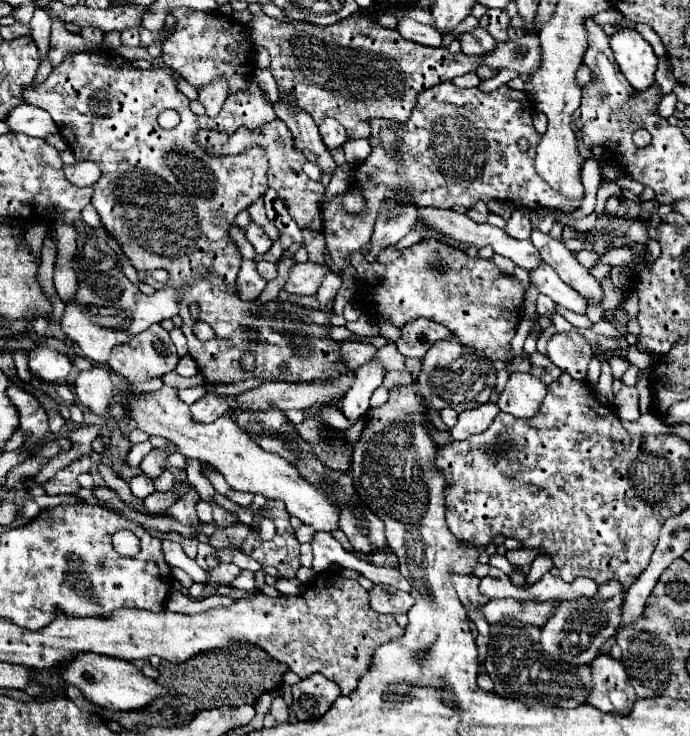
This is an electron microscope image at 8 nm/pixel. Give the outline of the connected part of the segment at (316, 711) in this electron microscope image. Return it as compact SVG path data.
M312 674L292 686L292 696L292 710L296 718L314 720L320 718L334 704L334 700L340 696L340 688L326 676Z

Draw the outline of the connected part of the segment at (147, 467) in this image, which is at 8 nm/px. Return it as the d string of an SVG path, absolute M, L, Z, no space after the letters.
M152 448L152 452L144 456L140 468L142 468L142 472L144 472L146 476L156 478L156 476L162 474L162 470L164 470L164 466L166 466L166 464L164 464L166 458L168 458L168 452L164 452L162 448Z

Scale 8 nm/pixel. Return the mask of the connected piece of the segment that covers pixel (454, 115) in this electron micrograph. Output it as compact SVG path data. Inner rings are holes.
M444 82L438 86L432 86L424 92L418 94L416 108L412 110L410 118L406 122L392 122L392 126L400 132L400 144L394 150L388 150L380 146L378 142L372 142L372 152L370 156L356 166L354 180L350 184L350 192L360 192L364 196L364 212L352 216L344 210L344 194L338 194L330 200L330 204L324 208L324 222L326 222L326 246L332 262L340 268L346 270L350 266L350 254L366 248L372 236L374 228L374 214L380 208L380 202L384 198L392 198L394 190L402 186L406 196L414 198L416 206L430 206L430 208L452 208L452 206L464 206L470 208L476 204L476 200L506 200L514 202L516 206L544 206L548 210L560 210L568 212L578 208L580 204L568 204L564 196L556 196L552 188L536 174L534 170L534 156L536 156L536 146L540 142L540 134L532 126L532 100L528 100L526 92L512 90L506 84L500 86L498 90L484 94L480 88L458 88L452 82ZM526 138L530 142L528 150L518 148L518 140Z

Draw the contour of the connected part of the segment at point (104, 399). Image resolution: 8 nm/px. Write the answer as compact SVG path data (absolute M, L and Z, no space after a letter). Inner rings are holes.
M94 364L88 370L80 370L74 382L76 396L84 406L88 406L96 416L108 416L114 402L114 386L110 370L106 366Z

